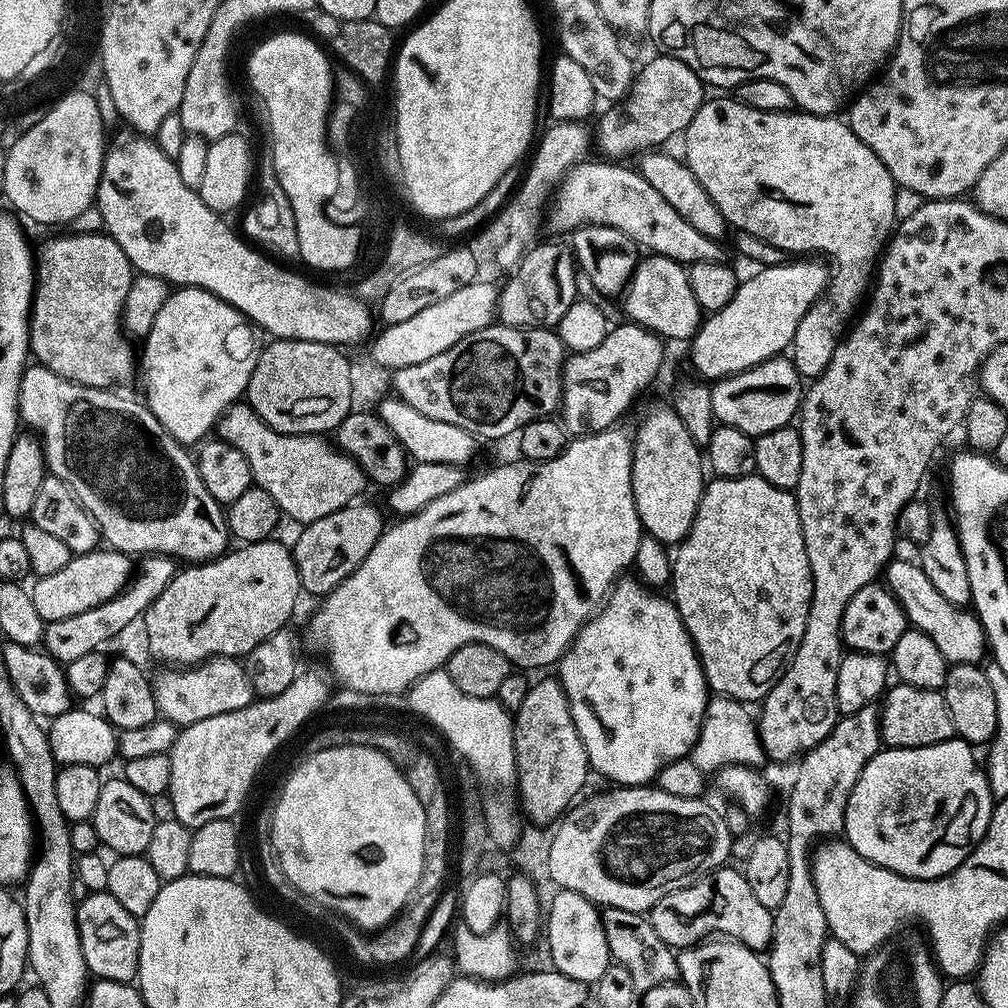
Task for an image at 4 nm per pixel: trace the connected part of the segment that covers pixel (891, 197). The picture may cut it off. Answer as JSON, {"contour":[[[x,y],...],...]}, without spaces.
{"contour":[[[708,98],[698,110],[698,114],[694,114],[694,122],[690,122],[690,126],[682,134],[682,141],[684,140],[682,159],[694,174],[694,178],[698,178],[698,182],[702,182],[702,190],[706,190],[706,194],[710,194],[710,198],[714,200],[714,206],[724,215],[725,220],[733,229],[762,238],[766,242],[778,246],[786,254],[820,254],[816,252],[825,252],[826,255],[833,256],[840,263],[841,278],[848,281],[849,298],[856,300],[864,292],[864,283],[868,285],[873,283],[878,261],[897,227],[895,196],[898,186],[892,181],[890,170],[886,170],[886,166],[882,166],[882,162],[874,154],[874,150],[870,150],[870,146],[863,144],[843,119],[836,119],[840,118],[835,115],[811,116],[810,113],[799,110],[786,112],[754,110],[750,106],[741,104],[735,98],[729,98],[729,100]]]}

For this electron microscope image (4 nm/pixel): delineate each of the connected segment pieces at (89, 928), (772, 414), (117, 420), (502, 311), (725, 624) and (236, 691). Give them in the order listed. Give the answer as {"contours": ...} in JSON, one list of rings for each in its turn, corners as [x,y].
{"contours":[[[[88,892],[85,900],[81,899],[76,906],[76,925],[78,938],[82,946],[82,958],[86,962],[89,973],[96,980],[113,980],[123,984],[133,983],[140,971],[140,920],[118,902],[109,892]]],[[[773,358],[765,364],[754,366],[745,372],[739,372],[737,376],[726,376],[711,385],[712,405],[714,417],[725,428],[737,428],[747,436],[757,437],[766,434],[770,430],[787,428],[793,423],[794,417],[800,411],[802,399],[802,377],[788,358]]],[[[36,362],[25,367],[24,377],[20,383],[20,419],[27,427],[29,424],[30,427],[40,431],[38,436],[42,441],[47,471],[72,487],[72,493],[80,499],[80,504],[92,515],[97,528],[100,530],[103,543],[109,549],[125,554],[140,552],[139,554],[170,556],[180,562],[207,562],[223,556],[230,548],[230,543],[228,544],[228,540],[230,541],[228,517],[225,509],[212,497],[210,490],[206,490],[206,486],[196,469],[193,453],[188,453],[191,451],[185,445],[177,442],[164,429],[162,422],[158,422],[158,418],[154,418],[154,414],[148,409],[147,403],[141,402],[139,399],[137,399],[138,401],[131,400],[130,397],[123,396],[122,393],[123,391],[110,388],[91,388],[75,384],[58,374],[54,374],[44,364]]],[[[537,243],[524,253],[514,271],[503,281],[498,305],[499,323],[509,324],[511,328],[555,329],[562,314],[566,314],[578,298],[576,276],[578,280],[578,265],[565,245],[563,248],[560,244]]],[[[755,474],[742,478],[709,479],[705,483],[704,493],[698,502],[698,510],[692,528],[688,531],[686,539],[680,541],[672,556],[670,596],[682,618],[684,629],[687,630],[692,645],[696,647],[696,653],[700,656],[700,665],[704,668],[704,676],[708,680],[709,689],[715,695],[728,696],[732,700],[763,701],[764,697],[770,694],[770,690],[774,690],[774,686],[778,686],[782,674],[786,674],[786,670],[792,665],[792,659],[795,658],[798,646],[802,642],[802,634],[806,630],[806,622],[810,614],[812,571],[810,570],[810,558],[806,558],[806,542],[802,538],[802,522],[798,518],[795,495],[789,489],[770,486],[770,482],[766,482],[761,476]]],[[[213,656],[203,664],[164,671],[168,672],[154,680],[156,707],[163,719],[171,720],[177,726],[187,726],[202,722],[202,718],[214,718],[218,714],[242,710],[253,703],[252,680],[239,659]]]]}

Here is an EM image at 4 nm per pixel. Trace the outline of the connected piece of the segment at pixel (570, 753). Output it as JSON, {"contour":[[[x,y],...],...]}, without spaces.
{"contour":[[[552,678],[552,680],[540,680],[529,687],[526,698],[522,698],[522,706],[518,706],[514,710],[514,719],[512,721],[512,733],[514,734],[514,754],[516,755],[516,779],[514,781],[515,787],[520,787],[520,804],[524,807],[524,812],[536,824],[548,824],[559,821],[577,803],[580,791],[584,788],[584,783],[590,777],[590,769],[588,767],[588,755],[582,746],[582,738],[578,738],[578,730],[574,726],[574,718],[570,714],[570,702],[568,695],[564,692],[564,688],[560,685],[559,679]]]}

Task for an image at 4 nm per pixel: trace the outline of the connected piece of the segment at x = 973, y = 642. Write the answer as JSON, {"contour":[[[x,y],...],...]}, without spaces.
{"contour":[[[893,558],[884,569],[882,580],[902,606],[909,625],[915,631],[926,634],[926,638],[930,638],[930,642],[942,650],[942,658],[946,658],[949,665],[980,664],[985,659],[988,637],[984,635],[980,617],[963,607],[946,602],[946,598],[934,590],[930,578],[926,578],[915,559]]]}

